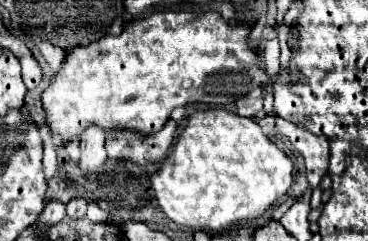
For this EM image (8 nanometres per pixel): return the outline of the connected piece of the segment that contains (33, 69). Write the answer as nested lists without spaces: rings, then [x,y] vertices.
[[[32,53],[22,55],[22,57],[20,57],[20,65],[22,65],[22,79],[24,79],[24,85],[26,85],[28,91],[32,91],[32,89],[38,87],[38,83],[42,81],[40,65],[38,65],[38,61],[32,57]]]

